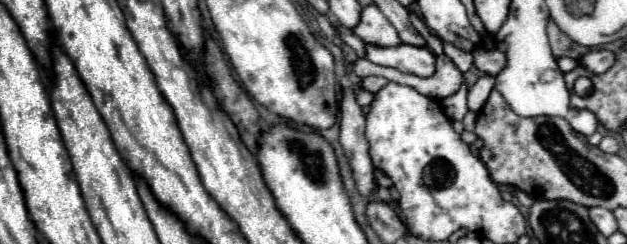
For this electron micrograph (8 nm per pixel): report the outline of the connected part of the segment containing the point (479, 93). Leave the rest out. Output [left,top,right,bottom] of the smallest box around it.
[468,75,494,111]

